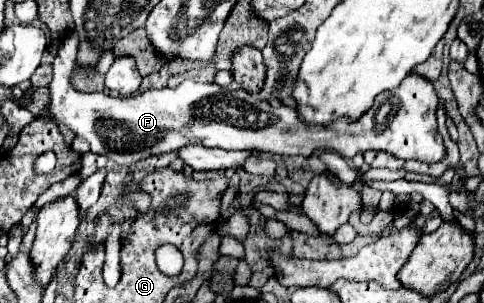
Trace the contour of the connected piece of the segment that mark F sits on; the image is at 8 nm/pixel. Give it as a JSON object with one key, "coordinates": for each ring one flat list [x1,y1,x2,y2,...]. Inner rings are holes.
{"coordinates":[[73,31,59,45,53,61,53,81,49,85,51,105,43,121,67,125,75,135,89,141,91,151,105,155,119,165,131,165,151,155,177,151,187,143,201,143,219,149,247,149,267,151,277,155,309,157,317,149,337,151,351,159,365,151,385,151,397,159,437,163,447,155,447,147,437,131,435,111,439,105,433,83,423,77,409,75,391,91,375,97,373,107,355,123,337,119,327,127,305,125,293,107,271,107,257,95,231,85,219,87,215,83,183,81,175,89,149,89,133,97,111,97,105,93,79,93,71,87,70,76,77,56,77,33]]}

